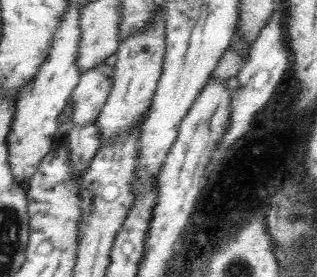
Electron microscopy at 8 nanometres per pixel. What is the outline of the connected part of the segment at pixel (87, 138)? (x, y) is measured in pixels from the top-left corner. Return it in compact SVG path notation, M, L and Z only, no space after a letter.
M93 121L86 125L75 125L68 133L67 143L64 146L69 151L71 165L77 171L85 171L101 147L97 123Z

